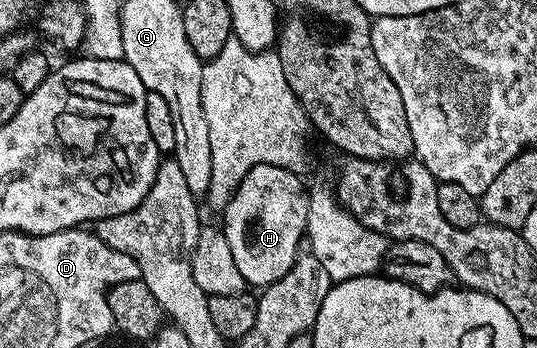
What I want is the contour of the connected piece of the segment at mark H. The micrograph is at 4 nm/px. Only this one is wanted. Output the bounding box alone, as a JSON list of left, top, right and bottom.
[223,165,309,288]

